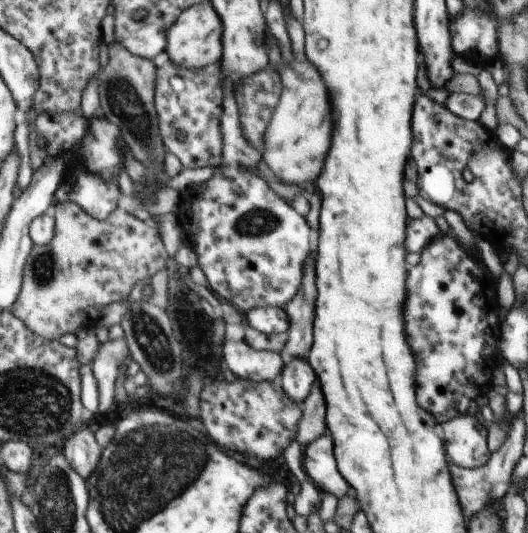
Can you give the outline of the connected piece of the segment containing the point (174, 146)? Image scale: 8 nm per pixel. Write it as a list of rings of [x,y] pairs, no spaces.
[[[172,61],[156,68],[154,108],[163,147],[179,160],[183,168],[215,168],[223,161],[223,136],[219,136],[219,114],[223,114],[221,74],[217,69],[185,70]]]

